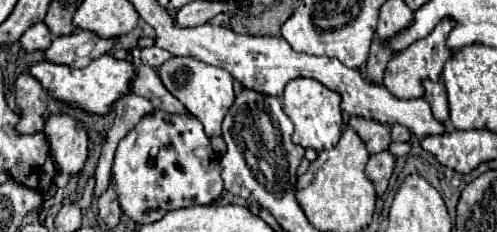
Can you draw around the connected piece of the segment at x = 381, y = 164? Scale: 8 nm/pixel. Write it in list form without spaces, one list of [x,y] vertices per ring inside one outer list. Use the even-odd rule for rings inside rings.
[[[384,150],[380,154],[372,154],[368,164],[366,164],[366,174],[370,176],[370,180],[376,184],[376,192],[378,196],[382,196],[388,188],[388,180],[394,172],[396,166],[396,156],[390,150]]]

